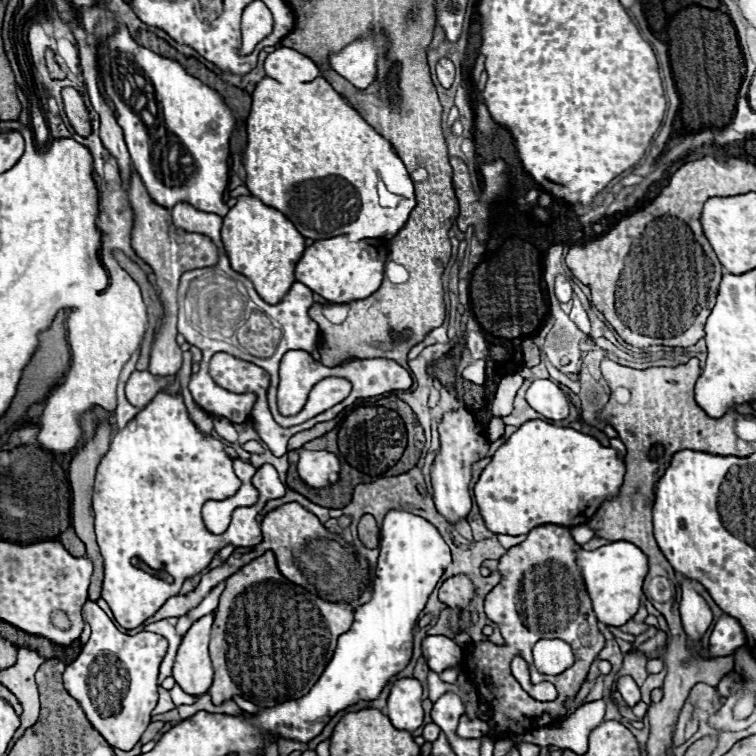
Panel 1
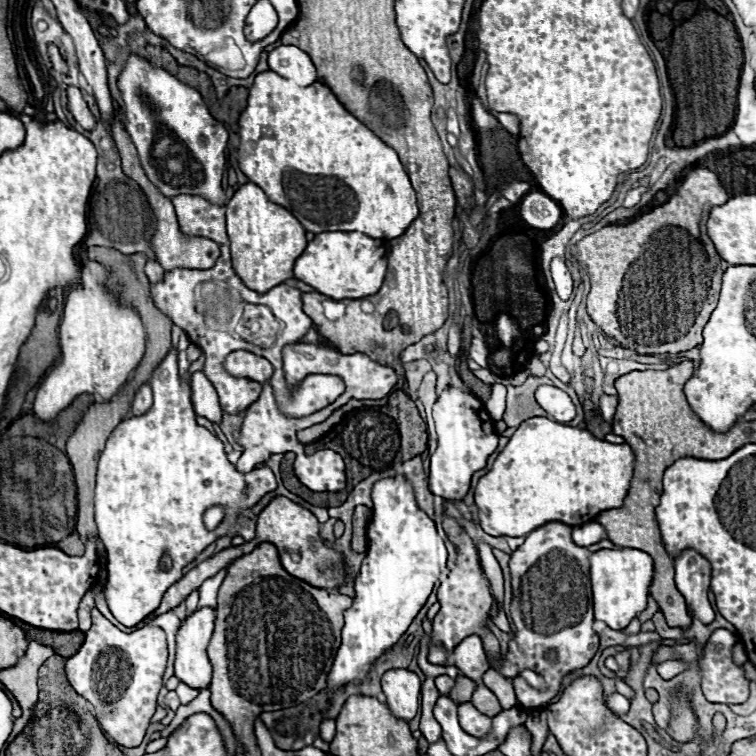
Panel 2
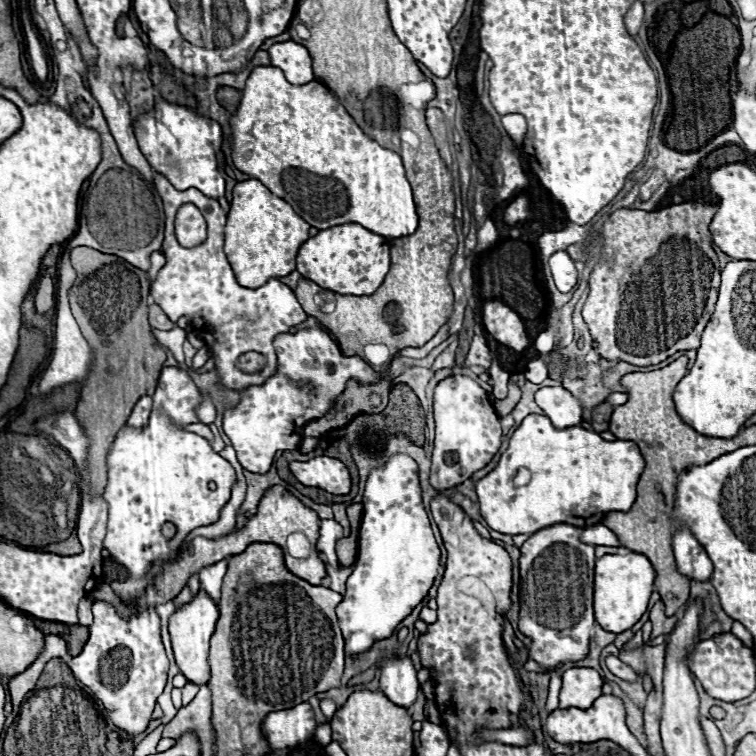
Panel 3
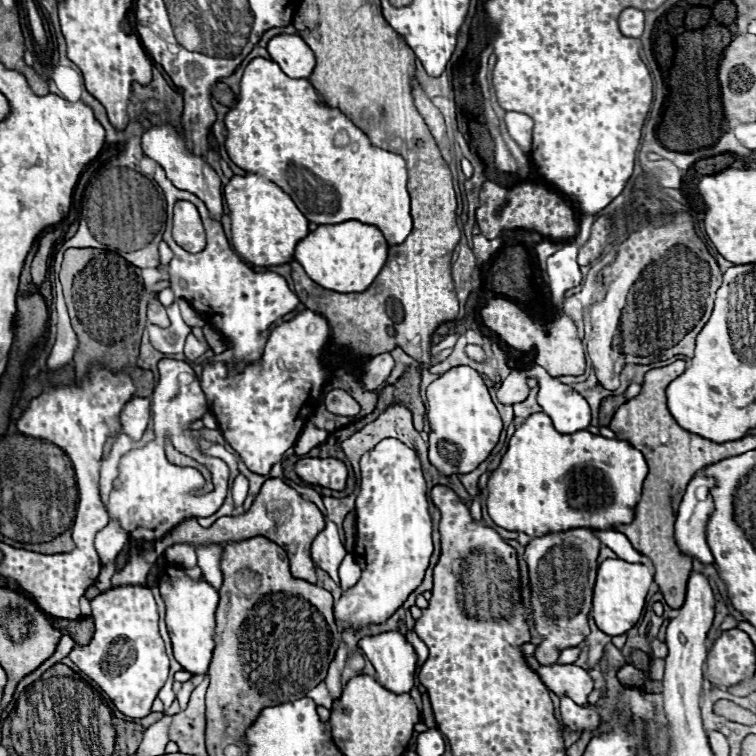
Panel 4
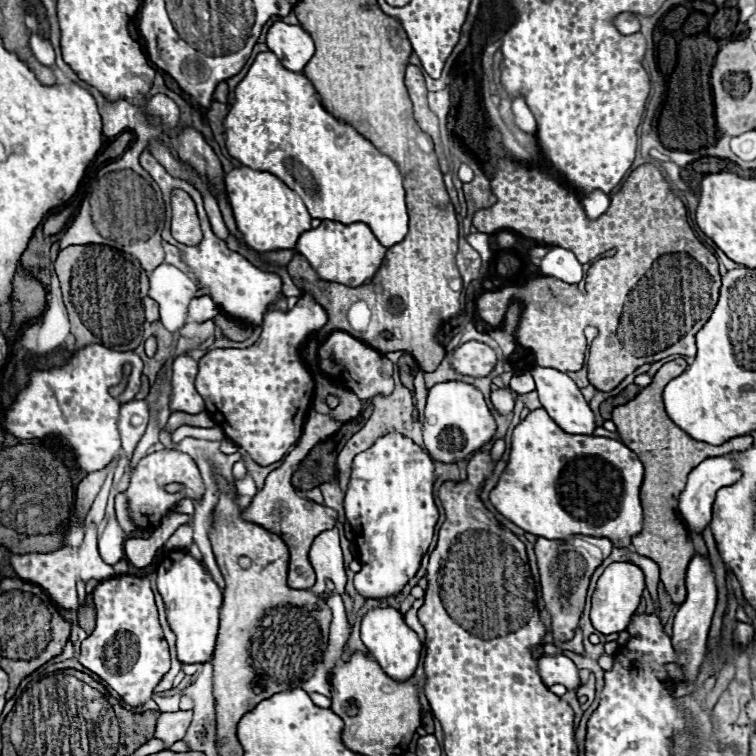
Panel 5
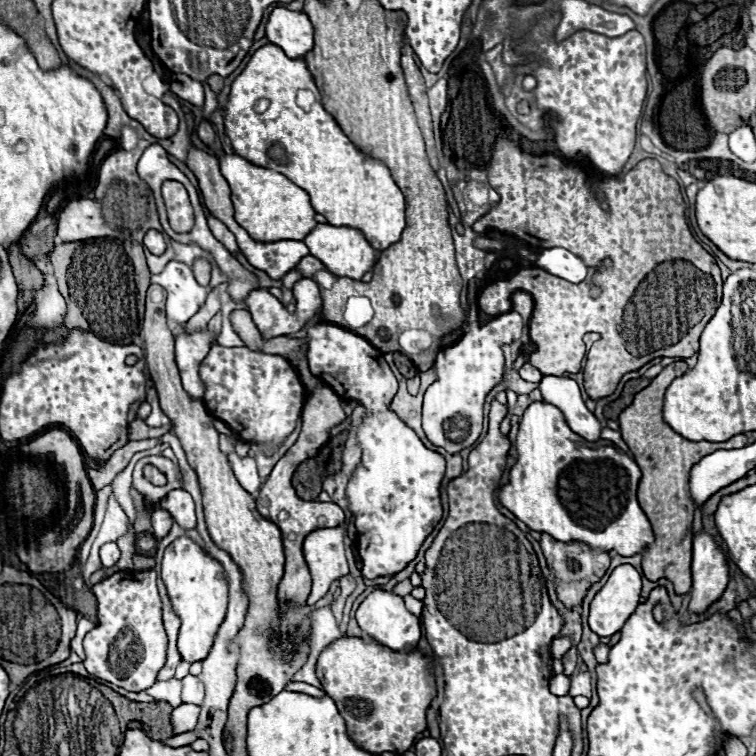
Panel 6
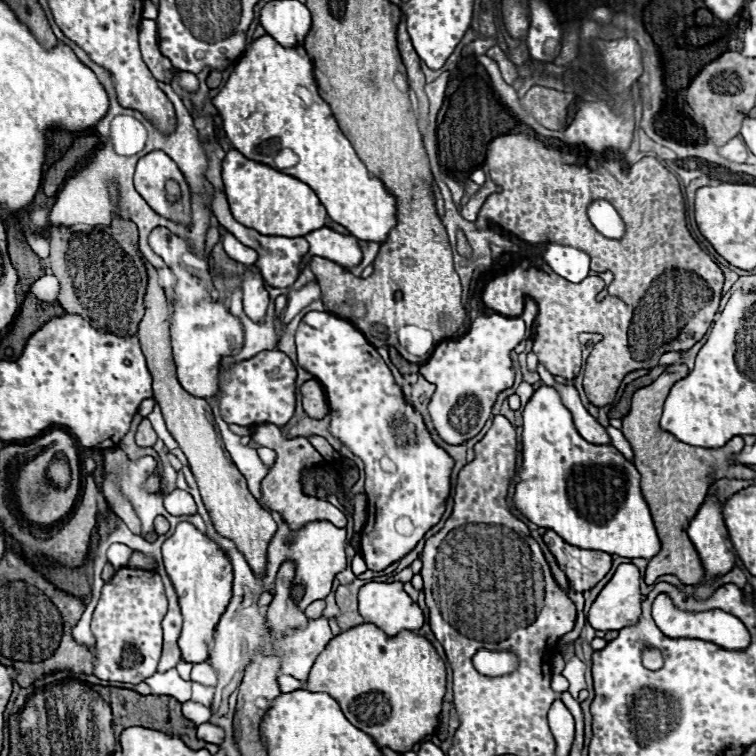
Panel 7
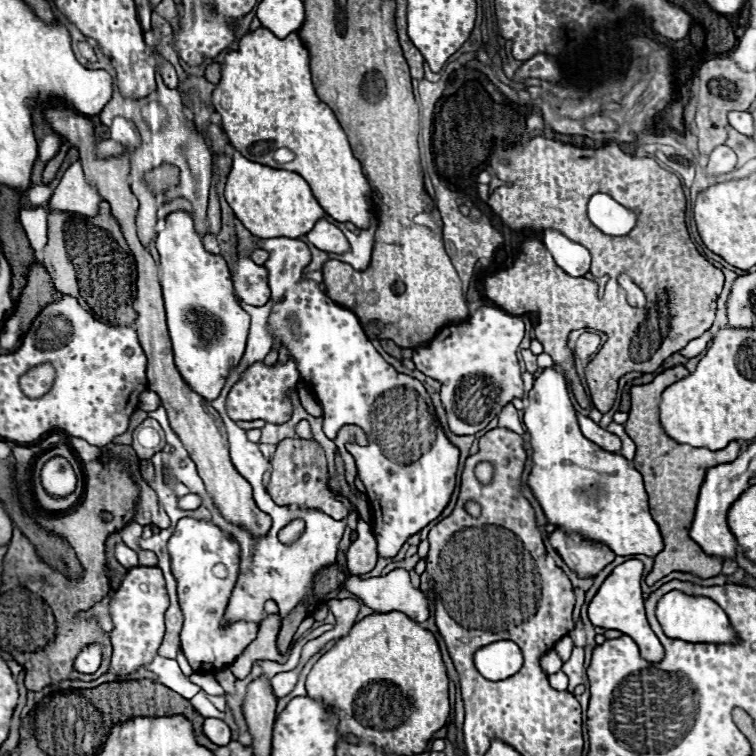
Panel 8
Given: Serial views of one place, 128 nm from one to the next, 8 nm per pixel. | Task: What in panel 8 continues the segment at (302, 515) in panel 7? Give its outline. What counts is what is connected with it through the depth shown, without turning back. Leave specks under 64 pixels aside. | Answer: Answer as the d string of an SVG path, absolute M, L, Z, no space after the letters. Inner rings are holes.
M287 438L282 440L278 444L278 448L272 456L272 476L270 476L270 482L268 482L268 494L272 496L272 500L280 506L290 506L290 504L296 504L296 506L306 506L306 508L318 508L318 510L324 510L326 514L330 514L334 520L342 520L348 516L348 510L342 502L338 502L336 498L332 498L332 492L328 488L328 468L326 468L326 462L324 462L324 456L318 456L316 464L310 466L310 470L298 470L290 456L292 456L292 450L296 446L302 446L302 442L298 442L298 438Z

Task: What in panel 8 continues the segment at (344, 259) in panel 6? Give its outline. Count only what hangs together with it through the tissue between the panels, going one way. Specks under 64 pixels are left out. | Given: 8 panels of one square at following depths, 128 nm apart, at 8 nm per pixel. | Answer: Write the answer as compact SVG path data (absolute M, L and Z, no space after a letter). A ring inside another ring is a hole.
M322 216L306 236L318 250L324 250L324 252L344 254L350 250L344 232L338 226L334 226L332 222L328 222L326 216Z

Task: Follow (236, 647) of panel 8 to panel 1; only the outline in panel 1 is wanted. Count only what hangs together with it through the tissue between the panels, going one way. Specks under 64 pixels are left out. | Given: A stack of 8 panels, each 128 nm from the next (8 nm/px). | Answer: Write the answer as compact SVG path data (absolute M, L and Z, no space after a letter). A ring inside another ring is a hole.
M206 614L196 620L190 630L184 634L176 662L174 662L174 680L182 686L184 692L198 696L206 694L212 686L212 664L208 658L208 640L214 616Z

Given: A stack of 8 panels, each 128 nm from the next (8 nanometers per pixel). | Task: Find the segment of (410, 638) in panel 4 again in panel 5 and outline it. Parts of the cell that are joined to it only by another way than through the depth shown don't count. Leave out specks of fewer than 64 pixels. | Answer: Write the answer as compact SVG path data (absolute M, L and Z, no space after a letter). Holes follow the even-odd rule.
M411 608L406 613L405 617L406 617L406 624L408 624L408 626L410 626L410 628L412 628L412 630L414 630L418 634L421 641L424 641L425 630L418 619L417 610Z

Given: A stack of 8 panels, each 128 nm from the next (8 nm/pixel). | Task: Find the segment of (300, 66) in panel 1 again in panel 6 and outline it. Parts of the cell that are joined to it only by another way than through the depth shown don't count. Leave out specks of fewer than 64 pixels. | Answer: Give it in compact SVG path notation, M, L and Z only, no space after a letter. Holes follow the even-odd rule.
M282 6L274 8L266 22L266 36L270 44L280 46L290 58L300 58L312 50L312 32L312 22L304 12L286 10Z

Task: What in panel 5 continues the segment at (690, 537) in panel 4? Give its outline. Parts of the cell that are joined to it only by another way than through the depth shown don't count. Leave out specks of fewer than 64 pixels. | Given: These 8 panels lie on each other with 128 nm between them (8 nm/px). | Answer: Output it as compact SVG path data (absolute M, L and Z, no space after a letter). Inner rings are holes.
M736 452L732 454L724 454L724 456L714 456L714 458L706 458L704 462L700 462L696 468L692 468L692 472L688 474L688 484L684 488L684 492L680 494L680 514L688 526L688 530L696 530L702 532L706 528L706 524L712 518L712 502L716 498L716 492L724 486L730 486L734 482L738 482L742 478L742 472L736 464Z

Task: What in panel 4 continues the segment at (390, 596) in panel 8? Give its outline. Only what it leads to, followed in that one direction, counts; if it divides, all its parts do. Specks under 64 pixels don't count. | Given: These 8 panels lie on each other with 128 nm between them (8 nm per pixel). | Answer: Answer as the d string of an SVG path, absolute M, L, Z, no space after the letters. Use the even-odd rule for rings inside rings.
M398 630L368 634L358 646L376 668L376 678L394 694L406 694L416 678L416 652Z

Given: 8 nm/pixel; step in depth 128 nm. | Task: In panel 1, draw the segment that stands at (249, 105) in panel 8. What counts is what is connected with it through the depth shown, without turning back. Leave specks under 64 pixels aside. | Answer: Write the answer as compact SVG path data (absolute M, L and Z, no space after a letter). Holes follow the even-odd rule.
M262 78L254 92L252 92L252 108L250 108L250 114L248 114L248 120L246 120L246 132L248 132L248 144L246 144L246 150L244 150L244 170L246 170L246 186L248 190L258 196L262 202L266 202L268 206L284 212L292 222L294 226L300 230L300 234L304 238L312 238L312 240L322 240L322 238L332 238L332 236L340 236L340 234L354 234L358 238L394 238L402 226L406 224L410 212L414 210L416 206L415 200L415 188L414 183L411 180L410 174L408 173L405 165L401 159L396 156L392 144L382 138L338 92L334 92L334 88L324 80L324 78L316 78L312 82L306 82L306 84L300 84L298 90L290 90L290 88L284 88L280 82L276 82L274 78ZM379 180L382 180L387 189L394 193L401 195L406 198L398 204L398 208L382 208L378 204L378 192L377 185Z

